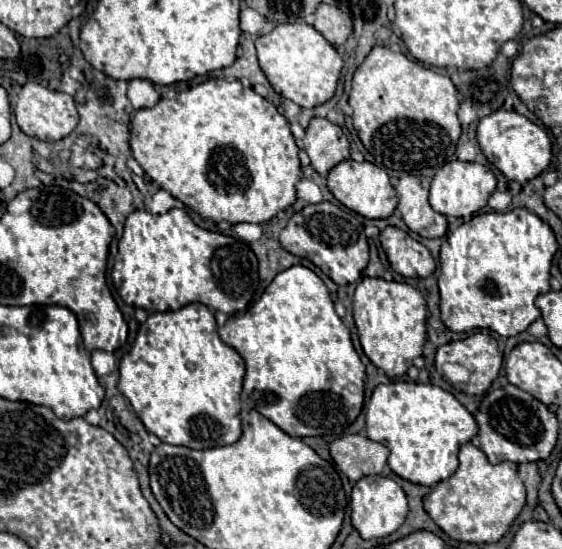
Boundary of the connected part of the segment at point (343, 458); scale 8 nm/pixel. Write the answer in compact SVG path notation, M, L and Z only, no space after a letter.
M359 433L335 439L329 445L329 453L351 483L367 475L381 475L389 457L389 449L383 443L369 441Z

